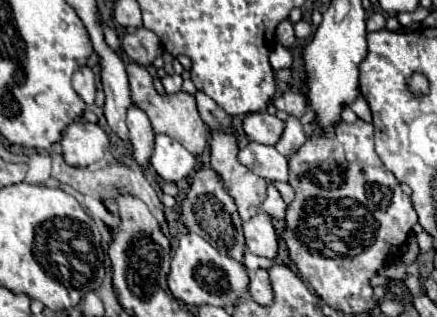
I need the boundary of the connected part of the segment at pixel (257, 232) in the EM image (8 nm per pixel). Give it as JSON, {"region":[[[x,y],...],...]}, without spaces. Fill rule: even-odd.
{"region":[[[258,212],[254,218],[244,222],[244,238],[246,238],[246,248],[252,254],[264,256],[274,260],[278,254],[278,238],[276,230],[272,226],[272,220],[266,212]]]}

